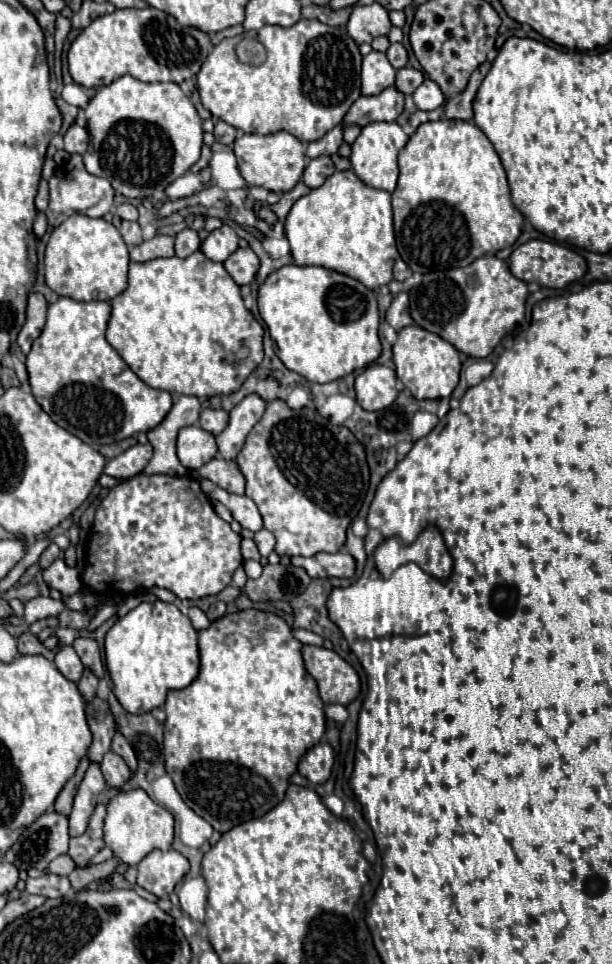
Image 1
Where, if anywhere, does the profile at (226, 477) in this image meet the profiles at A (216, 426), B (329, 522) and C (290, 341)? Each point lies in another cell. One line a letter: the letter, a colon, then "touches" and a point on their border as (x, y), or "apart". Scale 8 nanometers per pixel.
A: apart
B: touches (241, 475)
C: apart

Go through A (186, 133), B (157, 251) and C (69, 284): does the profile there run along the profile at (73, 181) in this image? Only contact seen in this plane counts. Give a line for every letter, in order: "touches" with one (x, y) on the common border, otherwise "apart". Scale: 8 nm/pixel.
A: touches (97, 175)
B: apart
C: touches (78, 213)

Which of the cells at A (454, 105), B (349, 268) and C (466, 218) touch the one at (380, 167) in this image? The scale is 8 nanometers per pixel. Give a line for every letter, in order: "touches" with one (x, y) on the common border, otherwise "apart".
A: apart
B: touches (367, 184)
C: touches (398, 165)

